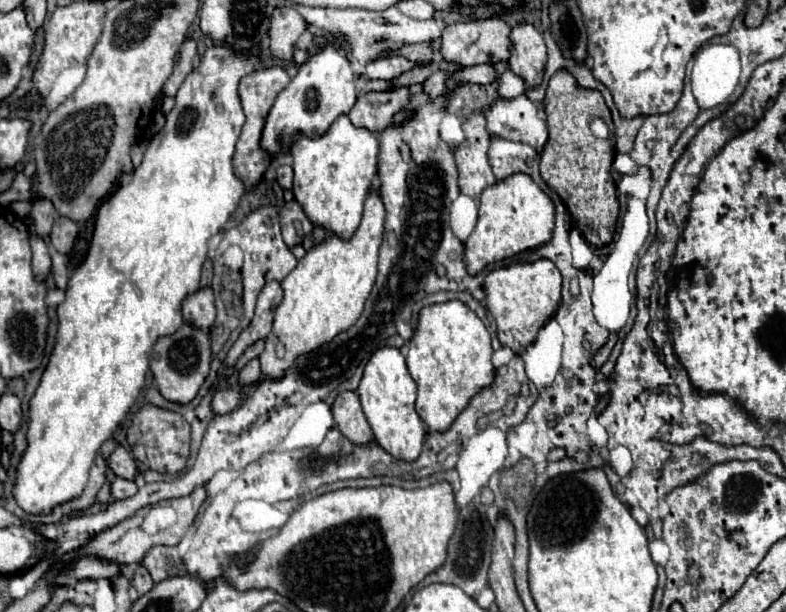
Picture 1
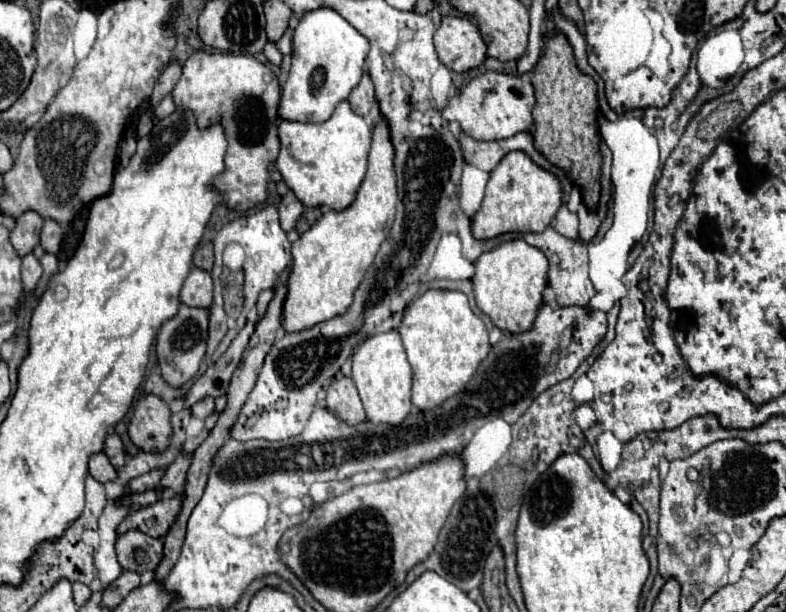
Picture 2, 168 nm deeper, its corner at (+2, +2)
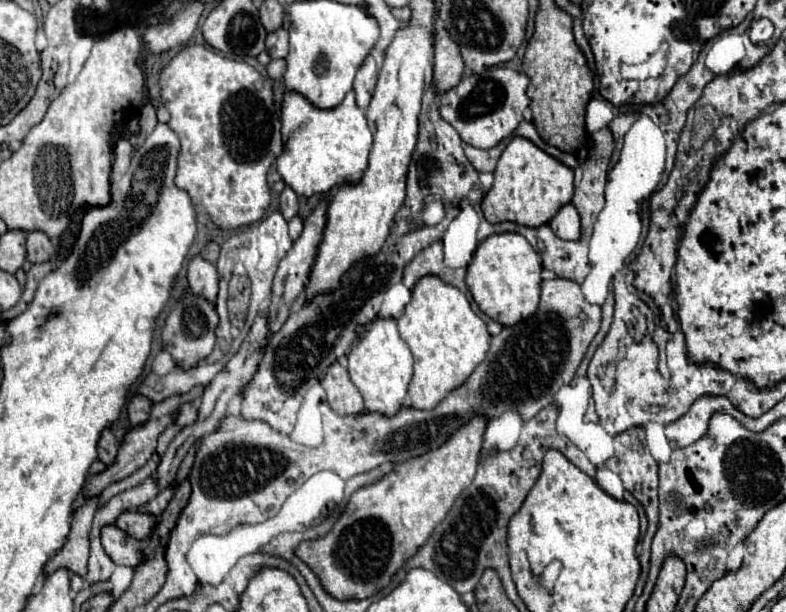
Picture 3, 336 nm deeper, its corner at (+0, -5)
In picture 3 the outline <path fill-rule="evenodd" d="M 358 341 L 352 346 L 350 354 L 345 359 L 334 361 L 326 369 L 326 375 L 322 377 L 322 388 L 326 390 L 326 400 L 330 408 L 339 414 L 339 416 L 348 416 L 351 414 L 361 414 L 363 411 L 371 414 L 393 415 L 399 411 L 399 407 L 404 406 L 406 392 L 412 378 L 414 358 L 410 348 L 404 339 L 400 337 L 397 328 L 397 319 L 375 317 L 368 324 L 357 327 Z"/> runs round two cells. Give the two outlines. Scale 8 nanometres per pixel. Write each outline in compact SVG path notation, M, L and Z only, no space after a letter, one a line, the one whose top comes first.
M377 316L368 324L359 325L357 336L358 341L345 359L350 381L358 388L367 412L393 415L404 406L414 364L408 344L400 337L397 319Z
M342 360L334 361L322 377L322 388L326 390L326 400L330 408L339 416L361 414L365 411L362 396L350 381L346 364Z

